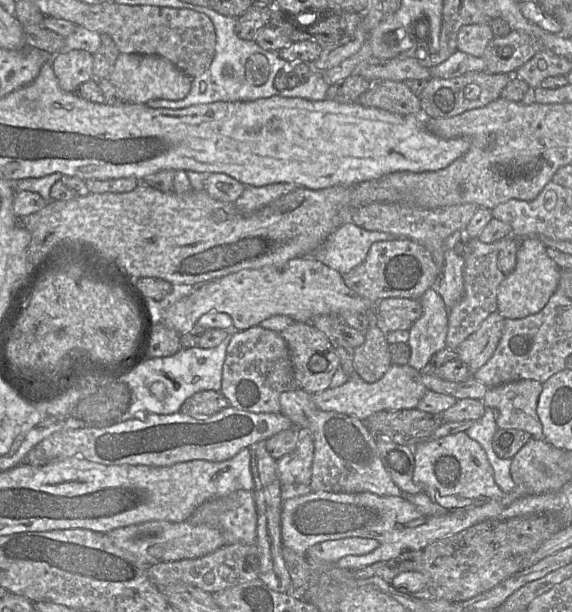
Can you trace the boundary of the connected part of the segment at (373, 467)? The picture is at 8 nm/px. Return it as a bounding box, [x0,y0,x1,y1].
[280,388,402,496]

